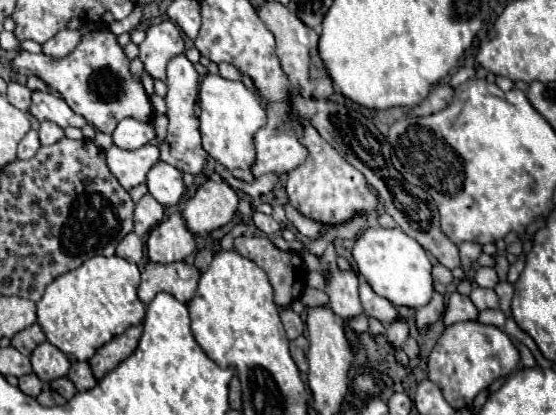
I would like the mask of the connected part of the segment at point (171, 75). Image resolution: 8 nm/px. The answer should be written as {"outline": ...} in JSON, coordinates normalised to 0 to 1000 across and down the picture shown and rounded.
{"outline":[[[317,133],[306,142],[302,161],[299,161],[302,190],[302,229],[299,229],[299,253],[302,253],[302,330],[299,330],[299,349],[306,354],[306,369],[291,369],[295,388],[302,388],[309,402],[356,422],[367,398],[371,398],[371,369],[367,359],[360,359],[360,316],[356,316],[356,287],[345,277],[345,263],[353,253],[356,239],[356,176],[349,166],[349,157],[338,147],[335,133]]]}

